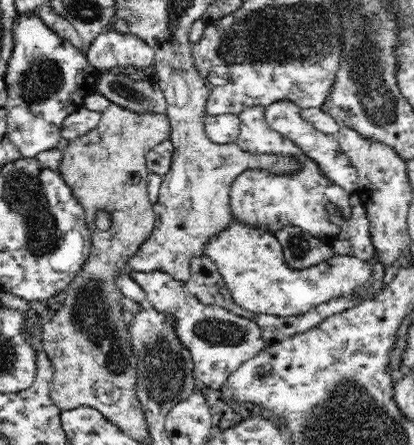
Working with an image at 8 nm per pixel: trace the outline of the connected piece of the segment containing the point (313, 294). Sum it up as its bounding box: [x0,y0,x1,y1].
[203,219,373,316]

